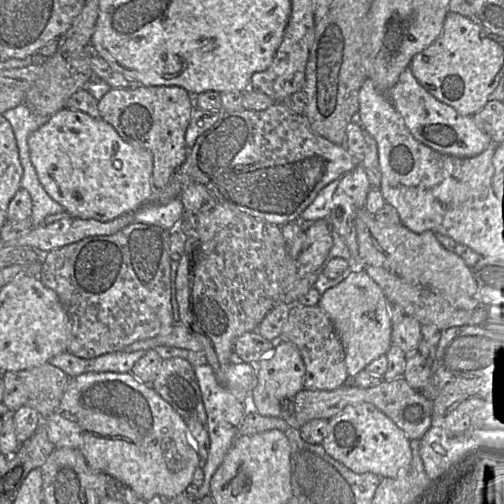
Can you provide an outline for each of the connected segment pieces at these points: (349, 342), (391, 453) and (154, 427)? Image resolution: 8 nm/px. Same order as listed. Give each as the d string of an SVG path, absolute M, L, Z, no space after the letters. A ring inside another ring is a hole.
M361 265L352 267L338 285L322 294L318 305L331 319L341 341L349 378L354 378L373 360L386 355L392 346L393 327L388 301Z
M371 403L346 406L328 422L328 434L321 445L335 460L356 473L370 472L382 478L407 473L412 464L410 439L383 412Z
M89 372L70 378L59 407L54 412L54 414L48 418L45 418L43 423L47 431L48 439L56 449L65 447L78 449L85 457L85 460L91 469L105 473L128 486L135 492L135 494L138 496L138 499L148 501L154 496L160 496L161 498L169 499L179 495L192 483L193 474L197 467L202 466L202 460L197 452L195 444L189 435L188 426L186 425L184 418L179 415L174 410L174 408L160 396L160 394L152 387L152 385L141 382L131 372Z

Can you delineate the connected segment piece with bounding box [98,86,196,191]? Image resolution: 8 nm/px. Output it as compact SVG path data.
M138 86L136 88L111 88L98 103L101 119L109 123L127 143L149 150L153 155L153 186L156 191L165 188L175 171L185 162L189 149L185 134L194 109L196 95L180 86Z

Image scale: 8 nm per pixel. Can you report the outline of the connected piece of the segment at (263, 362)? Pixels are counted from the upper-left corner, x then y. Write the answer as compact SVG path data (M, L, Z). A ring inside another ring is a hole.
M276 341L273 350L257 363L258 382L252 391L256 411L263 416L281 417L281 400L295 397L304 389L305 364L298 347L287 341Z

